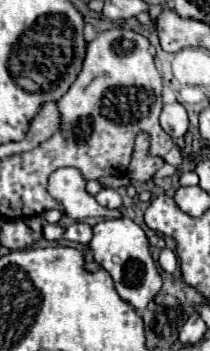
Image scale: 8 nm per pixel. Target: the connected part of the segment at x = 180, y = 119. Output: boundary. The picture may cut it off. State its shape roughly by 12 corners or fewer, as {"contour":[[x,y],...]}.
{"contour":[[181,103],[163,105],[161,127],[173,137],[183,137],[189,127]]}

